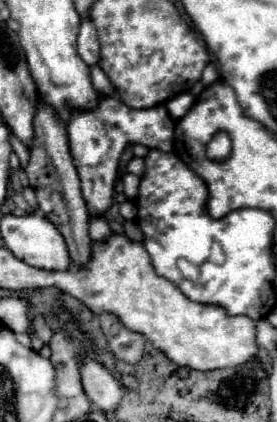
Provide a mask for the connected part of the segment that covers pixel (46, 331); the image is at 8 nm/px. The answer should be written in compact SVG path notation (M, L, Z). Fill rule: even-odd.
M37 316L37 318L33 320L33 332L43 340L43 344L49 344L49 342L51 342L53 332L51 332L51 328L45 324L43 316Z

